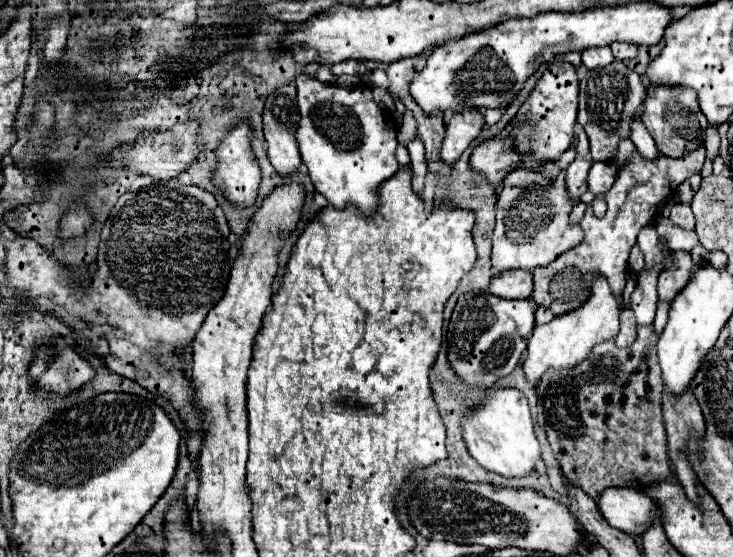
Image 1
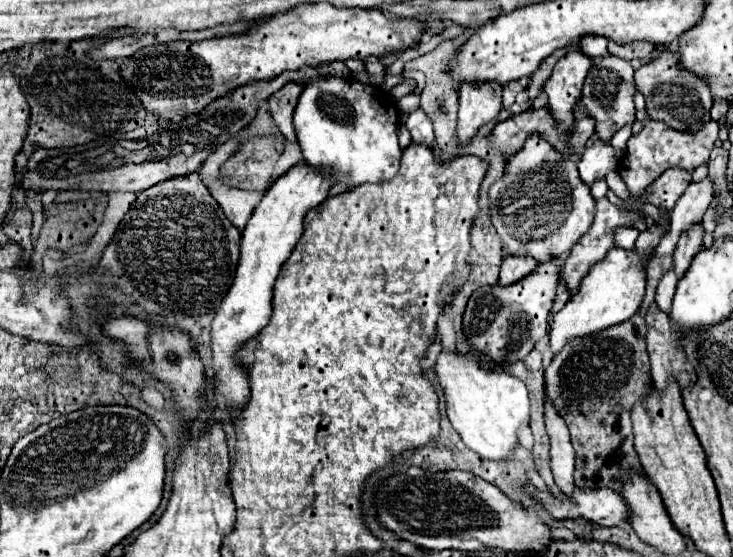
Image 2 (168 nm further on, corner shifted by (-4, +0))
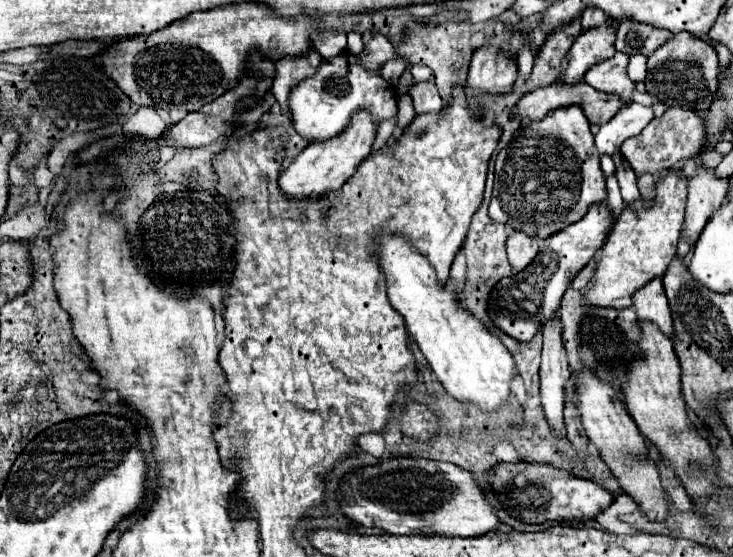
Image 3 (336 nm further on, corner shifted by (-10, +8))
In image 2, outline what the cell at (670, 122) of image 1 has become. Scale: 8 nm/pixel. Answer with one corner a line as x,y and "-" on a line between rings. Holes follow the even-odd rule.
661,52
651,62
635,70
635,86
641,90
647,102
647,114
653,120
661,120
675,130
697,132
705,122
709,122
709,110
713,104
709,84
697,74
679,66
679,54

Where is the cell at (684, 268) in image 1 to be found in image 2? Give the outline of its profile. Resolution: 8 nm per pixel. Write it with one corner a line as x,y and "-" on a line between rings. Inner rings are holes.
695,224
691,230
687,230
685,234
681,234
677,248
673,252
673,260
675,260
675,272
681,278
685,274
685,270
689,268
693,256
701,250
703,246
703,226

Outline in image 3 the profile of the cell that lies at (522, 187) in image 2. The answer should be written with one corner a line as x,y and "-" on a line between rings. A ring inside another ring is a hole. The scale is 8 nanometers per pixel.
569,106
549,112
543,120
521,126
513,142
499,152
495,162
495,186
489,204
489,216
495,222
511,226
513,230
521,230
527,232
527,236
545,240
551,234
563,230
565,226
581,220
593,204
599,204
605,198
605,178
599,168
599,156
593,146
589,122
579,106

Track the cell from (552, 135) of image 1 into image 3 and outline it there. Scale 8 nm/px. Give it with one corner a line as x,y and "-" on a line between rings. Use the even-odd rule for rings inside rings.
609,24
603,28
593,28
583,32
569,50
569,66
563,74
563,82
567,84
581,82
591,66
615,54
613,42
615,42
615,30

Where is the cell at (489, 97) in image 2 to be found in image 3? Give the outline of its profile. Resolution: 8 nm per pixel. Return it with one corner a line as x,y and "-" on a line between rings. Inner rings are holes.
507,28
499,36
493,36
479,50
475,50
467,76
467,86
471,90
505,94
513,88
513,82
517,80
515,58
507,56
505,52
499,52
503,40
509,38
509,32
511,28

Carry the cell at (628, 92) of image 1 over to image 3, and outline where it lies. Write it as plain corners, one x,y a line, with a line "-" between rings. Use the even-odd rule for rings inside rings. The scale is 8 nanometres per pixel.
615,52
613,58
595,64
595,68
585,74
585,82
605,94
617,96
623,104
629,104
633,98
635,82
631,82
627,76
627,62
627,54

